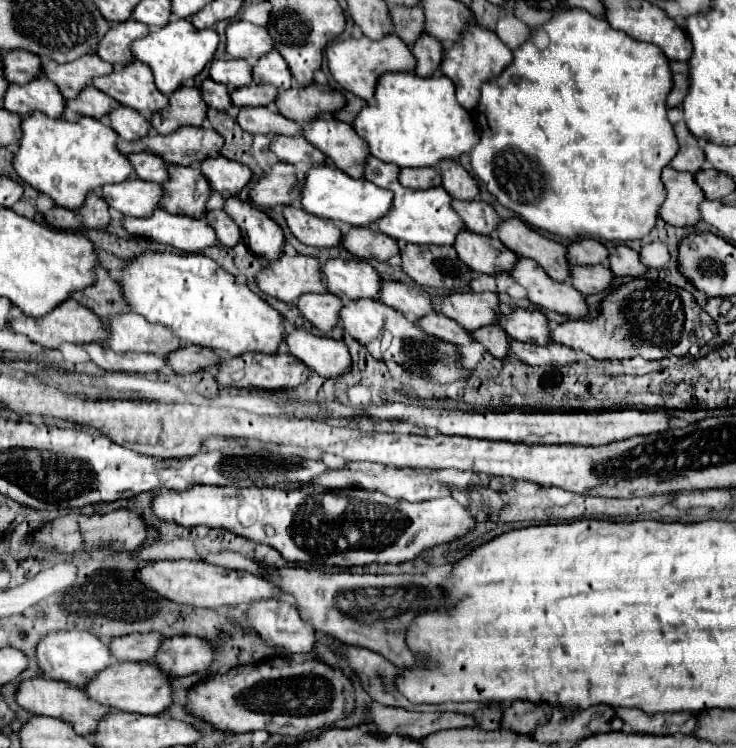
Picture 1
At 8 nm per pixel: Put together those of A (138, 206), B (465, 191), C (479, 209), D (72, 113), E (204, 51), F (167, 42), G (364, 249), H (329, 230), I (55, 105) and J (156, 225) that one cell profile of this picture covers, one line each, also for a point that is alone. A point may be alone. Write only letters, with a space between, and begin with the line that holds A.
A
B
C
D
E F
G
H
I
J

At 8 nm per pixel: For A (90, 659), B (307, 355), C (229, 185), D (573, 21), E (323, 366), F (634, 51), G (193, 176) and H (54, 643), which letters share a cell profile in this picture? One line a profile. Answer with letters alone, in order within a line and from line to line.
A H
B E
C
D F
G

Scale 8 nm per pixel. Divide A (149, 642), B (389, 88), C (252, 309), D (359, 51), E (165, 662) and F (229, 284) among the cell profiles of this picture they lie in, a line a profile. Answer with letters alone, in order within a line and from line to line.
A
B
C F
D
E

